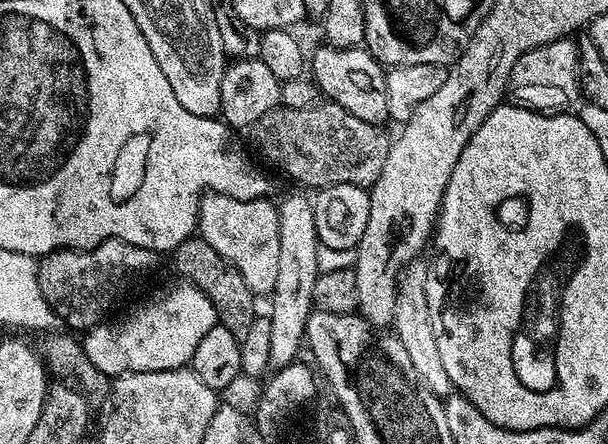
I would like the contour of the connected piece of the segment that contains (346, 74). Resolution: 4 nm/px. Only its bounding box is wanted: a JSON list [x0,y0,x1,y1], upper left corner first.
[311,46,389,126]

